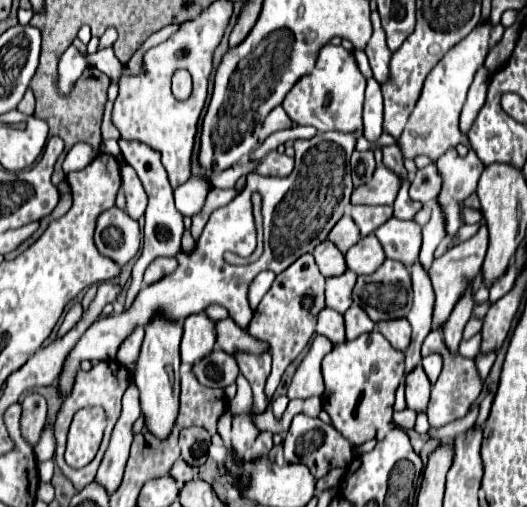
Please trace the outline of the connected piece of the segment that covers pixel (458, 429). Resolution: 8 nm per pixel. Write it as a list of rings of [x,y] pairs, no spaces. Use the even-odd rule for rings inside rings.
[[[479,406],[473,408],[465,417],[457,419],[441,428],[430,428],[428,434],[431,438],[442,438],[444,436],[459,437],[474,426],[478,413]]]

